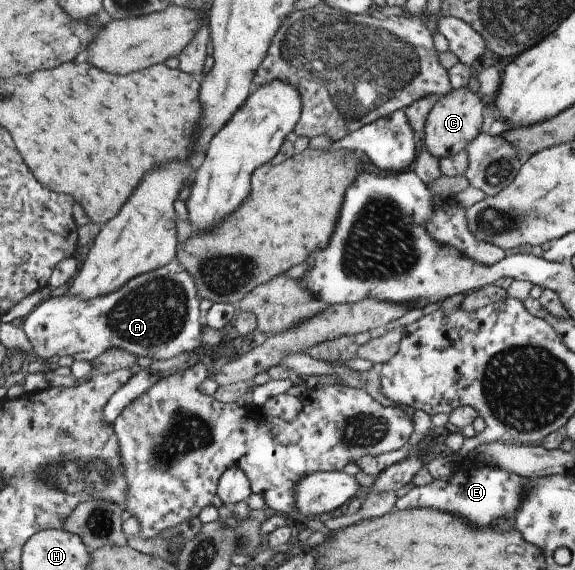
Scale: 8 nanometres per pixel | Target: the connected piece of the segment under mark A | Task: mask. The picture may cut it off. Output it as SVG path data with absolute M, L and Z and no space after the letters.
M176 259L165 268L148 272L129 281L122 289L94 299L68 294L51 297L29 315L23 328L38 355L48 359L53 355L72 355L78 361L94 363L103 353L111 349L125 349L134 355L153 360L169 360L185 353L198 351L203 345L206 326L202 323L202 297L198 295L198 284L193 275Z

